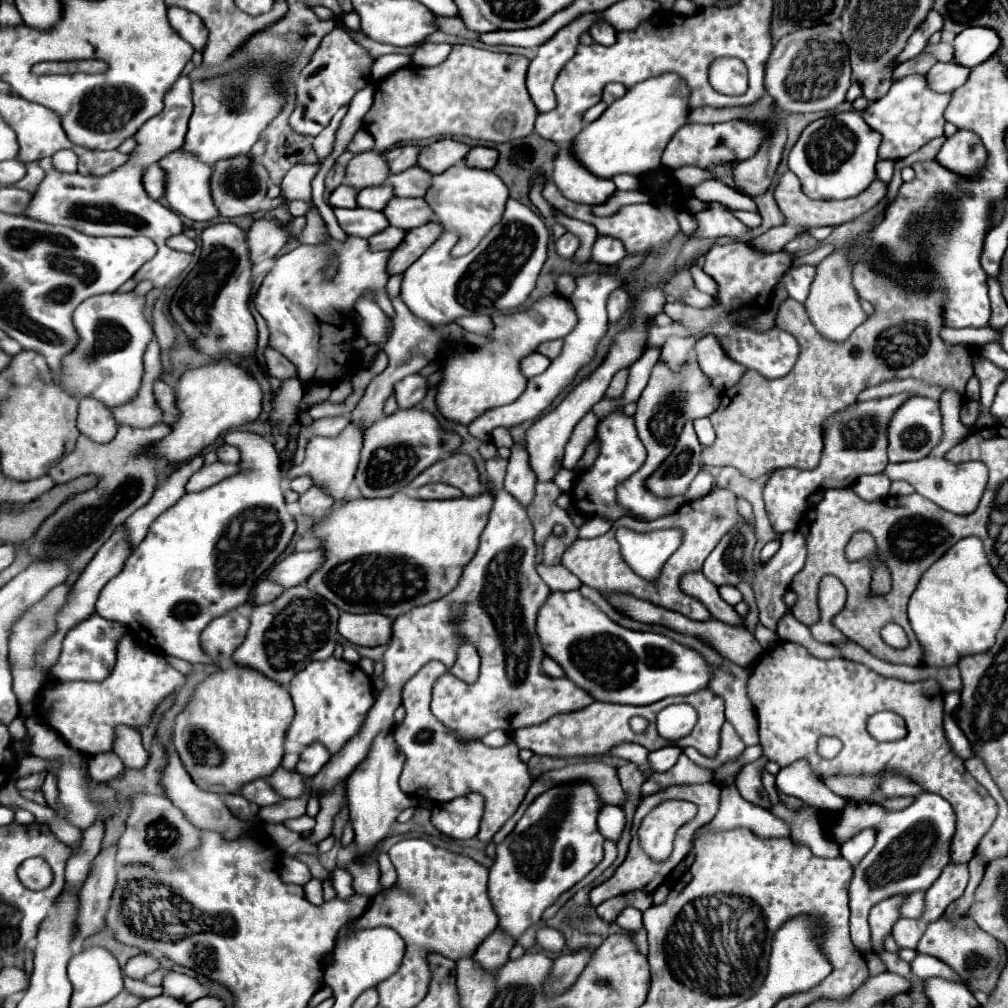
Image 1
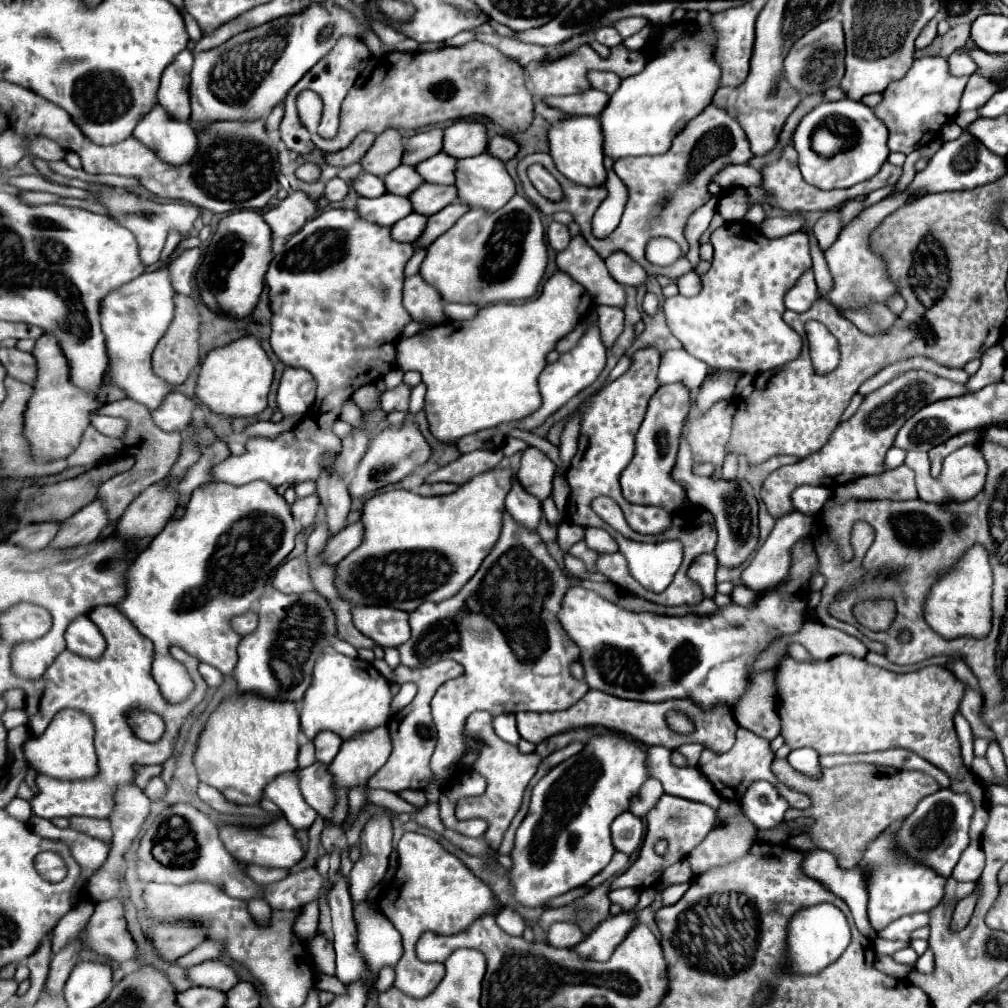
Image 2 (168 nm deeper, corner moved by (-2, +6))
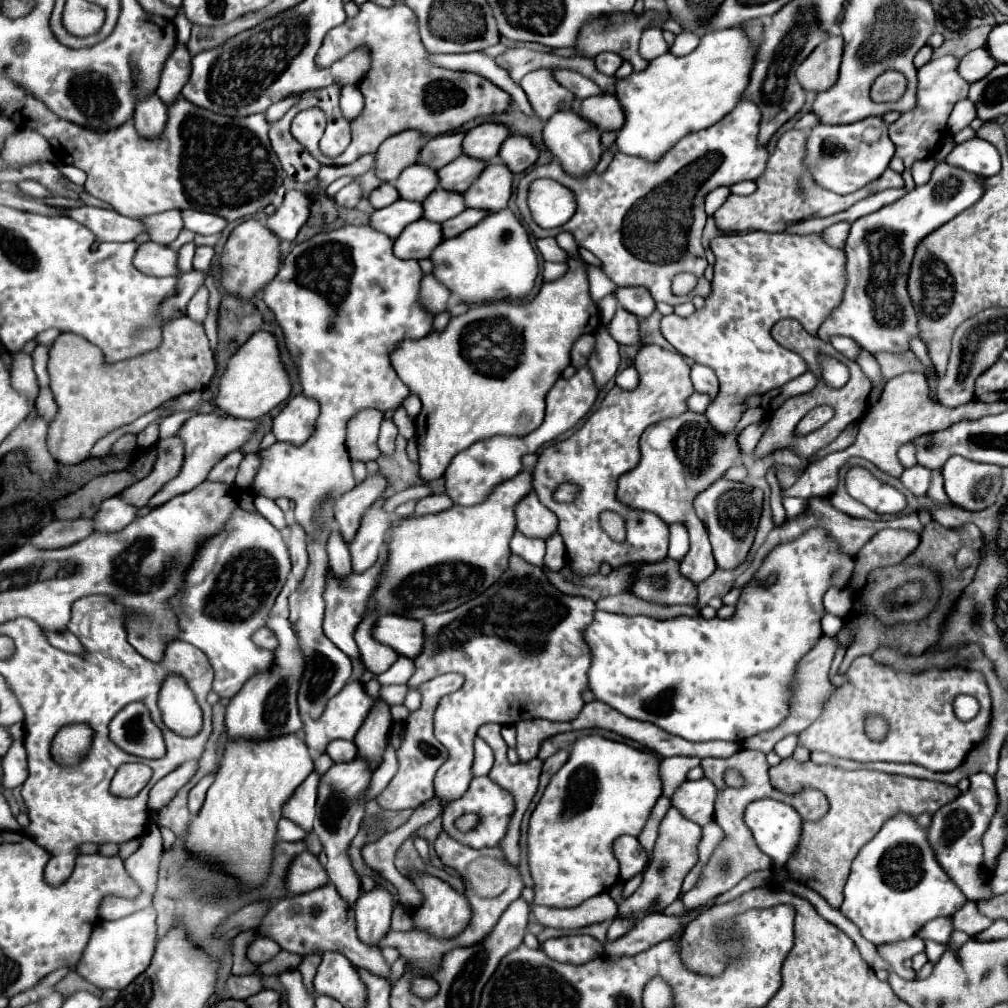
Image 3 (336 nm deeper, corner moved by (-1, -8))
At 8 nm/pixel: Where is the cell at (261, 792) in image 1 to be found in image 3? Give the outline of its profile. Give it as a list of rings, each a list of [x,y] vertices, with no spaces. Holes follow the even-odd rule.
[[[311,773],[297,789],[295,793],[283,803],[281,815],[295,825],[299,825],[303,831],[313,831],[313,817],[315,817],[315,799],[317,799],[317,783],[319,775]]]

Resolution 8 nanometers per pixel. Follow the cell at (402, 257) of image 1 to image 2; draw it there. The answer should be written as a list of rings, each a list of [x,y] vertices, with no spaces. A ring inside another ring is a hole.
[[[458,201],[450,203],[448,207],[444,207],[442,211],[438,211],[436,215],[432,215],[428,219],[428,225],[426,225],[426,231],[420,237],[420,243],[424,247],[428,247],[436,237],[440,237],[442,233],[446,233],[468,211],[470,211],[470,207],[464,205],[464,203],[458,203]]]

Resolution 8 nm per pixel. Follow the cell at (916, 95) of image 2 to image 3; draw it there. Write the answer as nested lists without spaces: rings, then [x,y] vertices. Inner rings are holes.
[[[939,57],[929,61],[917,71],[917,103],[911,111],[901,113],[901,117],[889,125],[889,137],[895,143],[895,157],[903,159],[905,167],[909,169],[915,161],[927,159],[937,143],[947,135],[947,119],[953,111],[953,105],[967,97],[969,83],[959,77],[957,73],[957,57]]]

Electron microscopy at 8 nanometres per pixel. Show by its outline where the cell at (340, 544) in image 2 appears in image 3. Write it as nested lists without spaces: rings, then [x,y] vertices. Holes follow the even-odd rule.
[[[377,501],[371,509],[367,509],[355,537],[349,541],[353,573],[363,573],[365,569],[369,569],[377,561],[381,545],[385,543],[391,515],[381,509],[381,503],[383,501]]]

